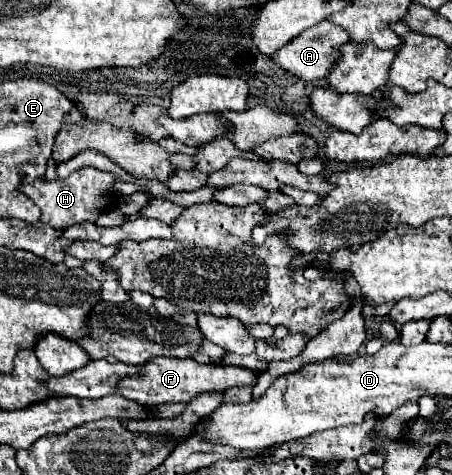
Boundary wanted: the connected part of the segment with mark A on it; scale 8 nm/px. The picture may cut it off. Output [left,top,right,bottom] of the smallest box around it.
[272,21,350,81]

